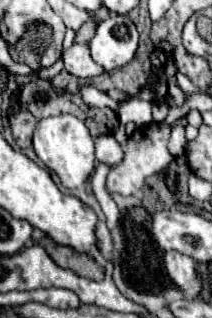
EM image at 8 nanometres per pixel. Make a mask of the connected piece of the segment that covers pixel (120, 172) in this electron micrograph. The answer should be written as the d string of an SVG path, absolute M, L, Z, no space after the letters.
M151 123L151 125L145 125L145 127L139 127L131 139L127 141L125 145L125 159L121 161L121 165L115 165L109 175L107 175L107 185L105 189L109 193L119 193L119 195L133 195L137 193L143 185L145 185L145 179L153 173L159 173L163 171L171 161L173 161L173 155L169 153L167 149L167 141L169 141L169 133L171 133L171 127L159 127L157 123Z

